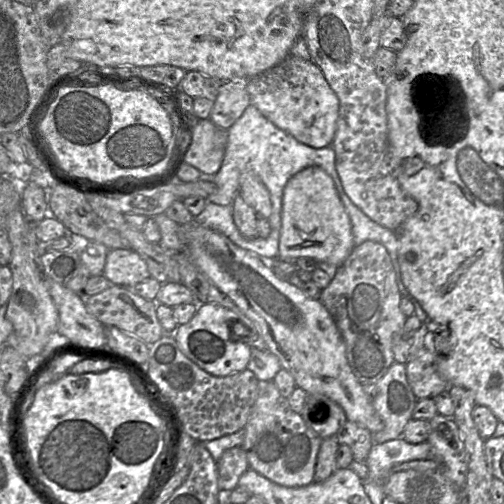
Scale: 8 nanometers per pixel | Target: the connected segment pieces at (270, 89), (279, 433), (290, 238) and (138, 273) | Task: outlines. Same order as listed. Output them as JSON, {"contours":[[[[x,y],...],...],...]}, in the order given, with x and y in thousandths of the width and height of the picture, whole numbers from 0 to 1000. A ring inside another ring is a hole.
{"contours":[[[[573,109],[542,135],[488,161],[496,206],[548,252],[621,294],[657,290],[673,230],[673,196],[619,121]]],[[[542,754],[512,756],[510,782],[484,845],[486,893],[494,925],[534,952],[567,966],[623,956],[625,925],[639,869],[615,849],[595,819],[581,815]]],[[[613,329],[573,355],[562,379],[558,440],[552,514],[562,518],[609,510],[673,528],[704,488],[696,438],[663,359],[633,329]]],[[[260,492],[216,494],[204,548],[238,569],[264,567],[300,550],[290,520]]]]}

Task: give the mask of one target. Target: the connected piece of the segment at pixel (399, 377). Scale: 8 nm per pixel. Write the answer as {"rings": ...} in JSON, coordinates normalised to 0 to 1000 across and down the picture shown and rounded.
{"rings":[[[784,716],[746,764],[750,778],[738,804],[760,833],[762,847],[736,859],[740,879],[798,869],[827,798],[808,754],[804,722]]]}

